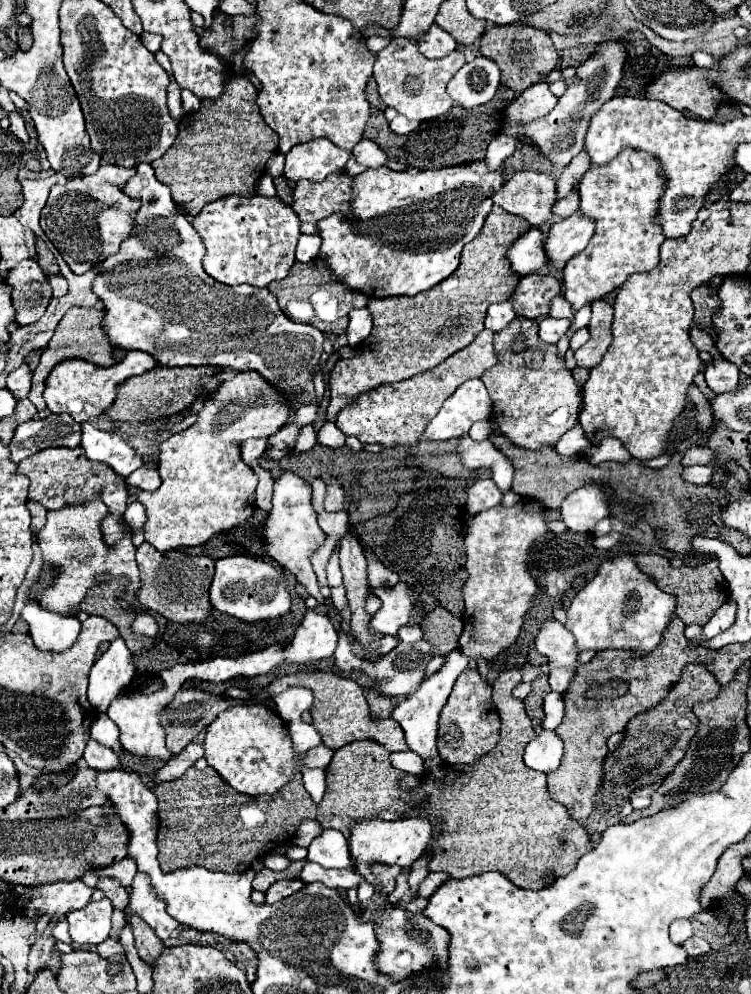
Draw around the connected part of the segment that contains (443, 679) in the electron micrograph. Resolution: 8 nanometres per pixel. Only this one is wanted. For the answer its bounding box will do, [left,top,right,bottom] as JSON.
[390,648,468,780]

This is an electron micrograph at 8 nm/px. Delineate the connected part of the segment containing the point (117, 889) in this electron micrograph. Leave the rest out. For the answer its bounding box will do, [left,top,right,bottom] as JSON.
[96,878,130,910]

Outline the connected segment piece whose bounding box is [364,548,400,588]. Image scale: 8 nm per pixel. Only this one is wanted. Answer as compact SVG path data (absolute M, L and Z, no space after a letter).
M366 548L364 552L366 552L366 560L368 560L368 582L372 588L396 586L400 582L400 574L394 570L388 570L372 550Z

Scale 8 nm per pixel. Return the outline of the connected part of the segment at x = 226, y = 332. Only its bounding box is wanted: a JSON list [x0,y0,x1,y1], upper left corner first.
[94,164,324,410]

